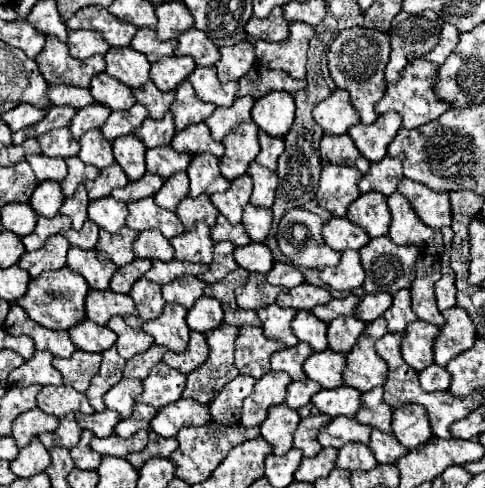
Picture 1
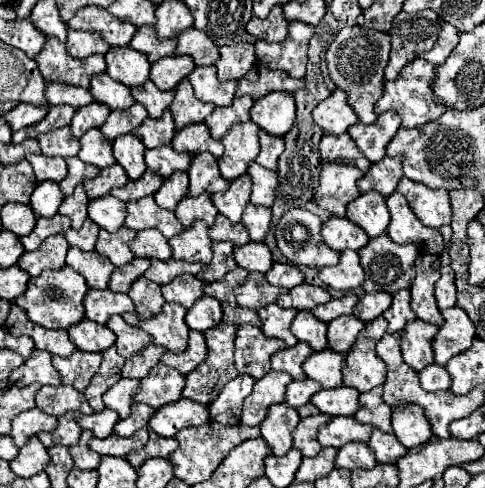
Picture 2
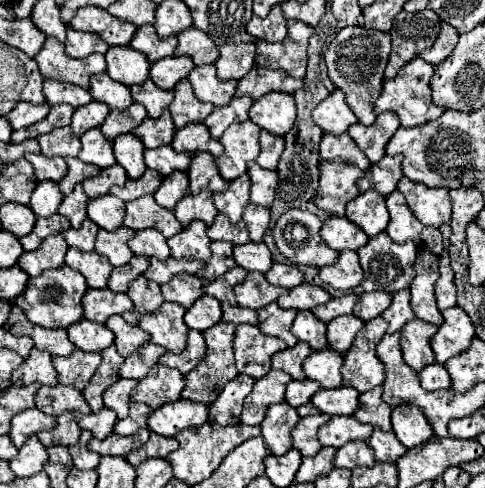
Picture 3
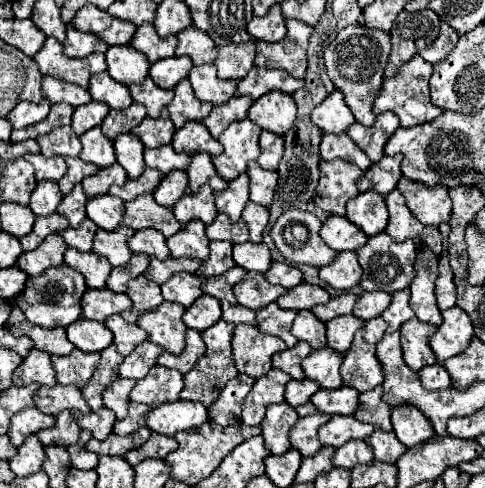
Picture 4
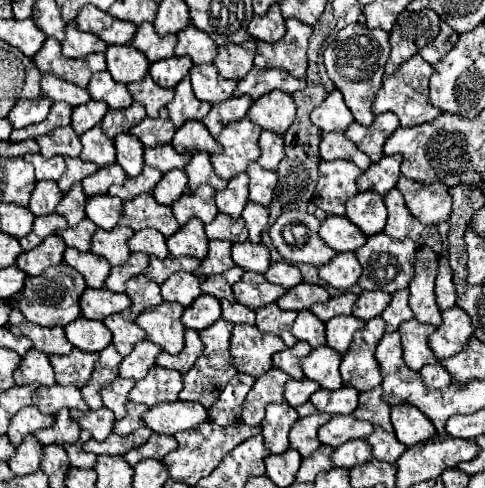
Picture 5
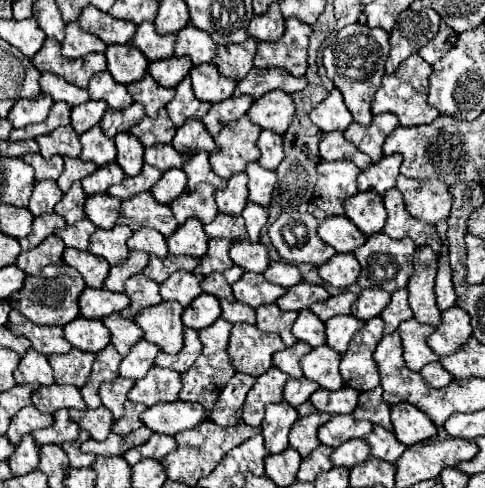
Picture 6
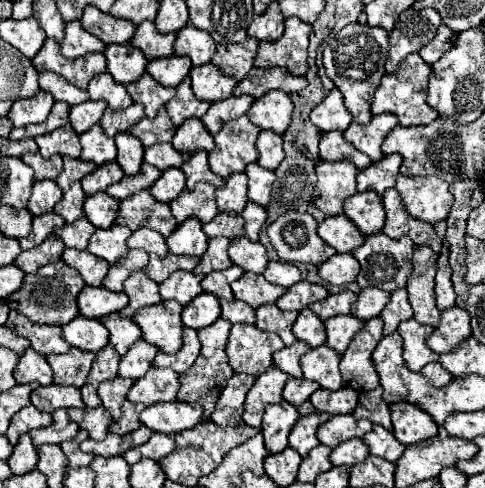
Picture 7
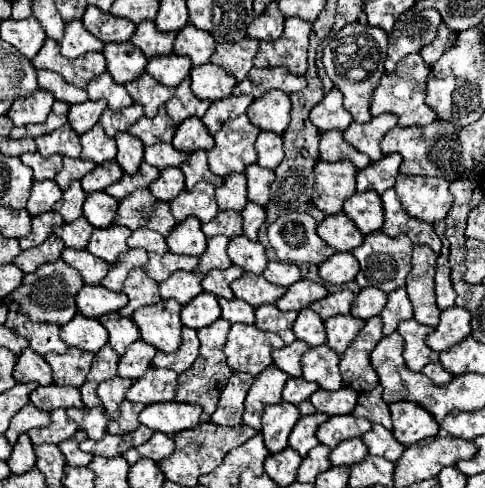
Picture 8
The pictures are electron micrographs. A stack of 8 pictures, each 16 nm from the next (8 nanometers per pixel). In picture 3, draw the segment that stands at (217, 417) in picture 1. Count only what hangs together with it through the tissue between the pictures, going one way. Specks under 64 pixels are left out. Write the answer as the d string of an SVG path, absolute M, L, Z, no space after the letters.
M238 374L236 378L230 380L230 384L224 386L216 402L208 408L210 410L210 420L222 426L238 424L240 422L240 412L242 412L242 402L250 394L254 386L254 378L246 374Z

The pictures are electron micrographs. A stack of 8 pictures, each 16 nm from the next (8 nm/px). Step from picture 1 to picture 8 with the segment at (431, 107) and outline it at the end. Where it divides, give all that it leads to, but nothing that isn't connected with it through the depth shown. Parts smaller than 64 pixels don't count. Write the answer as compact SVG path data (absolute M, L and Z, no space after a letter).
M412 52L406 58L402 58L398 62L396 70L390 72L390 74L386 72L380 78L378 86L374 88L374 94L372 94L372 100L370 100L372 116L390 112L390 114L398 116L400 126L428 126L428 124L432 124L436 120L436 116L424 104L424 88L426 88L428 72L430 72L430 66L424 64L424 60L422 60L422 56L418 52Z

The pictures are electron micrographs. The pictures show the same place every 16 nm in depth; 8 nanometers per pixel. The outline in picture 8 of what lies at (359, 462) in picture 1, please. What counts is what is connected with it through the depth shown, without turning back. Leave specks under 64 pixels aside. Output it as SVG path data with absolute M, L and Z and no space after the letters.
M350 438L350 440L344 440L340 442L332 452L330 452L330 462L334 466L352 466L352 464L358 464L360 460L364 460L364 456L368 454L368 448L366 444L360 440L360 438Z

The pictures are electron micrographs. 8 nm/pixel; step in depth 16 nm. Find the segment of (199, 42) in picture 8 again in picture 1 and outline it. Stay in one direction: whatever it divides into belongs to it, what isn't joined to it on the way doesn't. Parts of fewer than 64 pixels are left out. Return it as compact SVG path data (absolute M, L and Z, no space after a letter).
M190 28L188 32L182 32L178 36L178 46L174 54L192 56L196 66L214 66L220 60L218 48L212 44L212 40L208 40L208 36L204 36L204 32L196 28Z

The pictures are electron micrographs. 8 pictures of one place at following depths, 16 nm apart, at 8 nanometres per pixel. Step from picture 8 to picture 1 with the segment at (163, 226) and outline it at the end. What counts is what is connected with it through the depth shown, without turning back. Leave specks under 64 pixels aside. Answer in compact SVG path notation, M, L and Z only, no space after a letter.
M148 196L144 200L128 202L128 220L126 226L132 230L160 230L166 238L174 238L184 232L184 226L176 218L174 212L168 212L154 204L154 198Z

